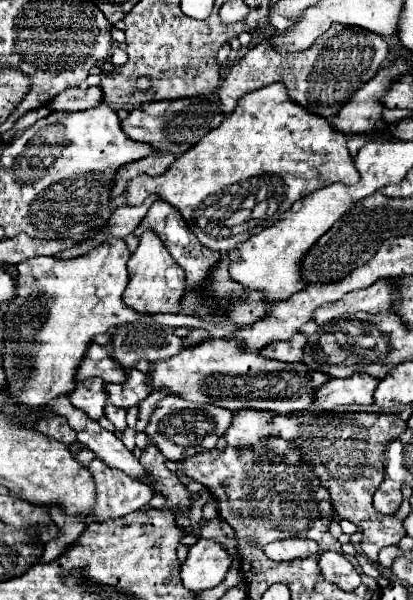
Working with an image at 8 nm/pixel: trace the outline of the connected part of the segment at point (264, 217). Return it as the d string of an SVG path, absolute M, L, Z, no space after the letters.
M270 84L266 88L258 88L250 94L244 94L236 110L226 116L216 130L206 134L206 174L202 174L204 154L192 156L178 158L164 174L156 178L148 178L146 174L132 178L124 190L126 204L138 206L144 202L144 198L156 194L160 200L172 204L182 214L182 218L186 220L186 224L196 234L202 246L216 252L228 252L238 242L244 242L250 236L272 226L286 210L290 210L290 204L316 192L318 188L336 182L356 184L360 180L354 168L354 160L346 148L344 134L334 130L326 118L308 114L302 106L294 104L282 84Z

